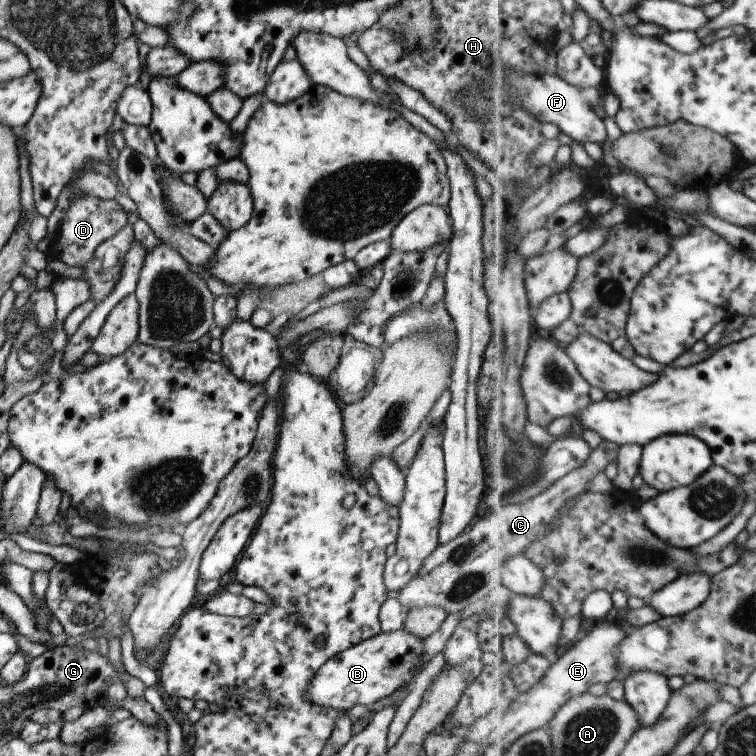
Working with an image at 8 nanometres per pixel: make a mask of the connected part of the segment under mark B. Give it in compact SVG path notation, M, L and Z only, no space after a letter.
M404 628L394 632L380 631L376 636L342 651L325 662L308 686L310 701L322 708L338 708L349 711L353 706L369 706L380 699L393 696L393 692L412 681L422 667L423 639L406 632Z

